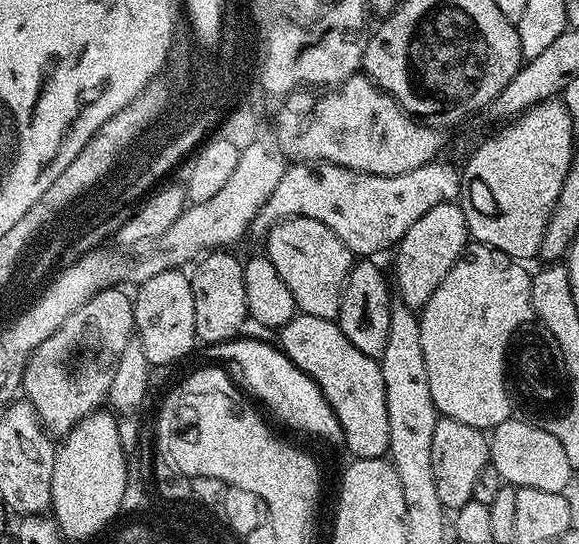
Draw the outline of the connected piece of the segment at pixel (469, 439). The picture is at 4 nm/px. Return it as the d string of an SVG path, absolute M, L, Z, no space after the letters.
M439 416L435 423L432 436L432 472L436 481L437 494L440 495L440 503L446 511L456 511L464 507L464 503L474 500L476 491L476 479L480 471L490 464L490 443L487 434L476 427L468 427L468 423L460 423L451 417Z

